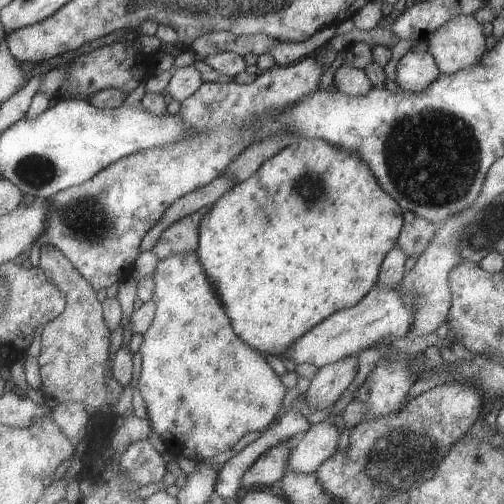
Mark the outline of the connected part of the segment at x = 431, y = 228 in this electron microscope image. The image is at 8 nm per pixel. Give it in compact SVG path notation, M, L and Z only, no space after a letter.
M417 216L414 222L403 224L397 247L408 258L410 256L419 257L433 241L437 229L437 224Z

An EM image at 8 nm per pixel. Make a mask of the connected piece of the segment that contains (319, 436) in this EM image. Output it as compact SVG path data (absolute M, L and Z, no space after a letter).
M328 420L311 425L309 430L295 440L289 456L287 470L313 473L338 449L342 430Z

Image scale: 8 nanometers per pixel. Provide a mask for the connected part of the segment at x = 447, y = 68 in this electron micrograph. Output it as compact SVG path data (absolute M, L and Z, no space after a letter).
M459 14L441 24L428 38L427 51L435 58L440 73L452 73L462 67L476 64L485 54L486 41L482 33L482 25L474 15Z

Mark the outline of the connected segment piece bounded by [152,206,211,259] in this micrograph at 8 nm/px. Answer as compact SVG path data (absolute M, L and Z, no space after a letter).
M211 206L181 218L169 226L153 246L154 251L161 259L173 254L195 252L199 245L199 226L202 217L211 209Z

